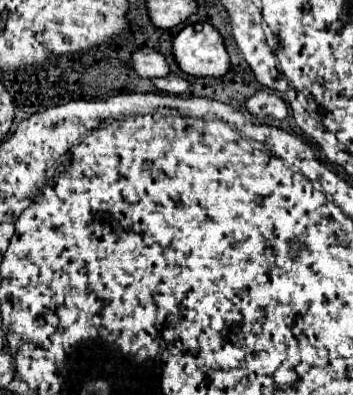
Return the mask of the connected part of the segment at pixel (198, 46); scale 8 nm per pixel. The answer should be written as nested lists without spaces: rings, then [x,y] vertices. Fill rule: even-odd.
[[[210,23],[186,25],[174,37],[172,53],[180,69],[188,75],[220,77],[230,69],[224,39]]]

